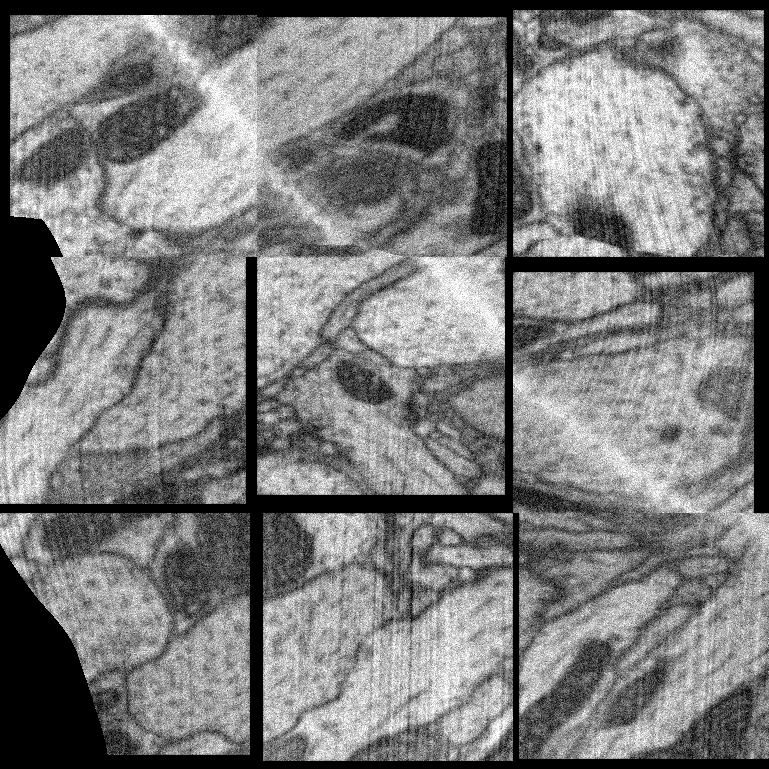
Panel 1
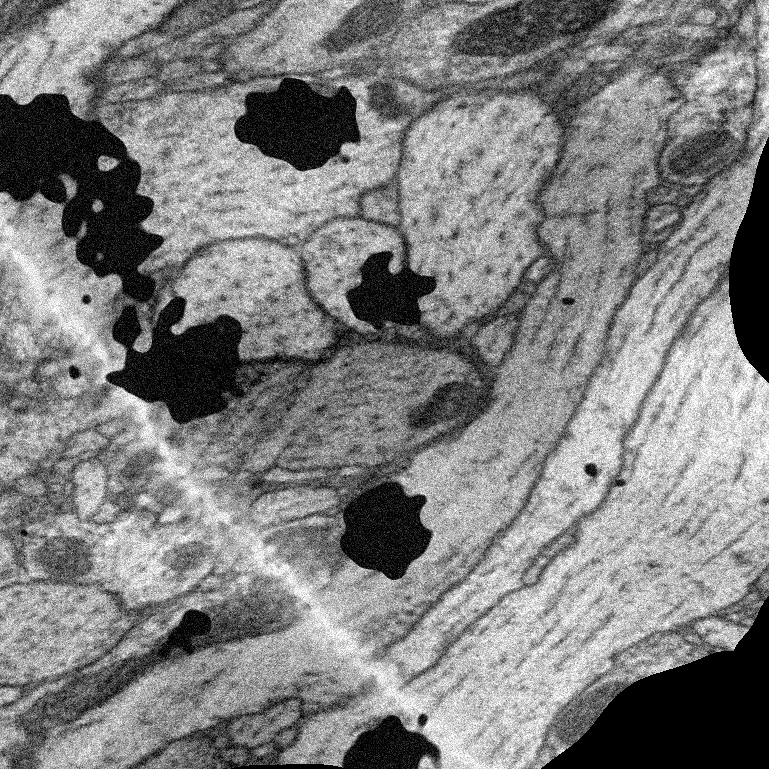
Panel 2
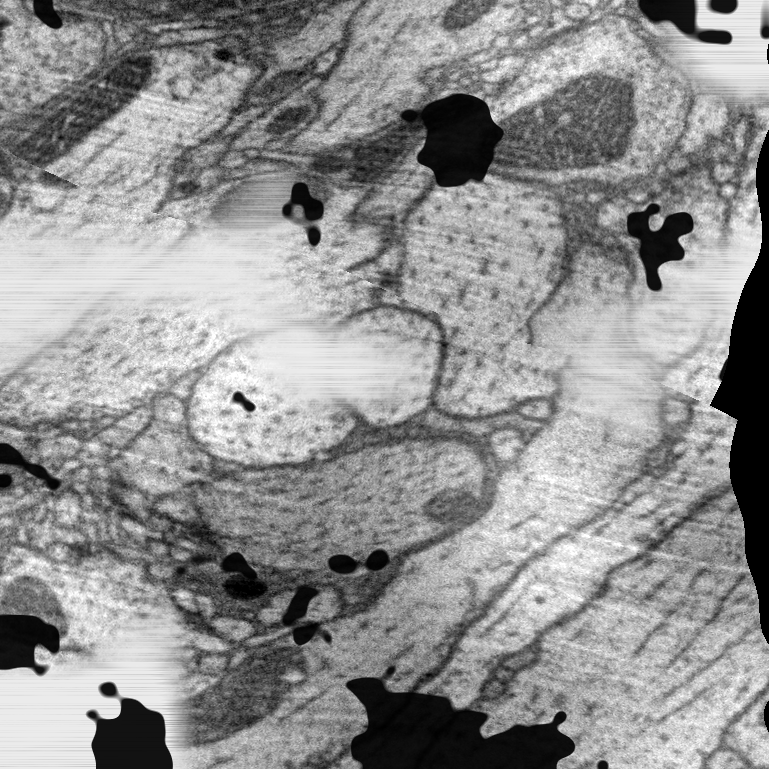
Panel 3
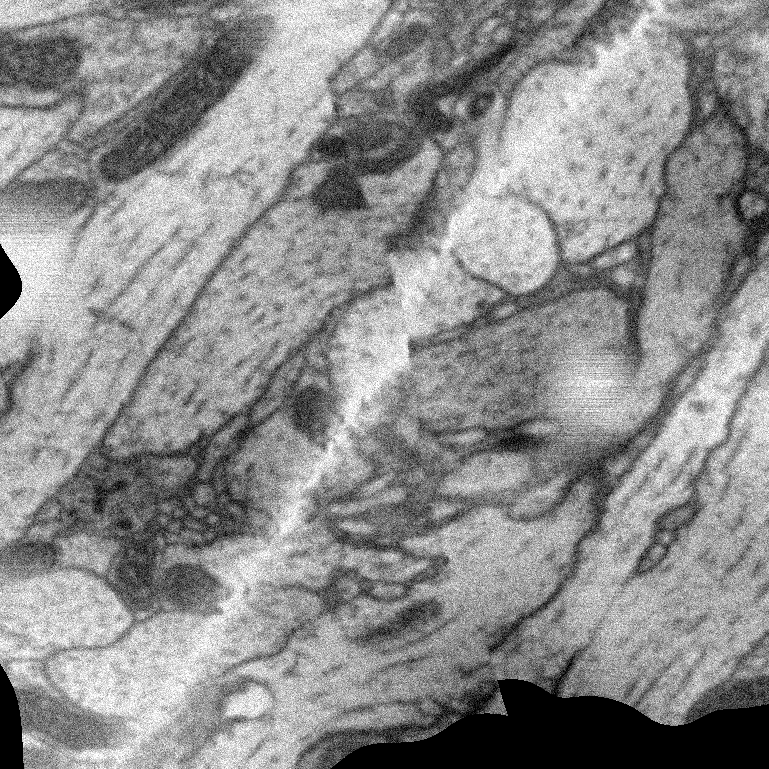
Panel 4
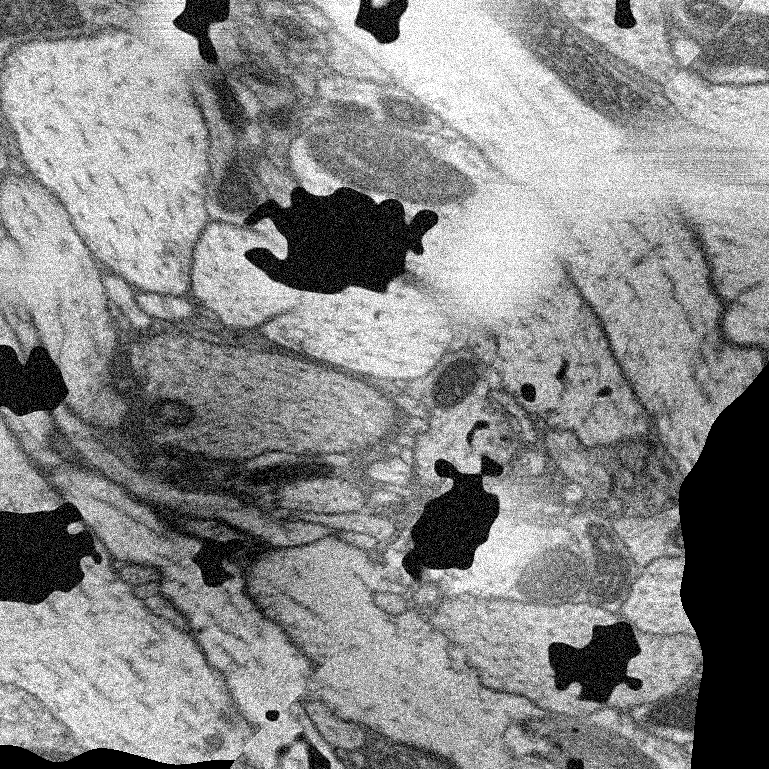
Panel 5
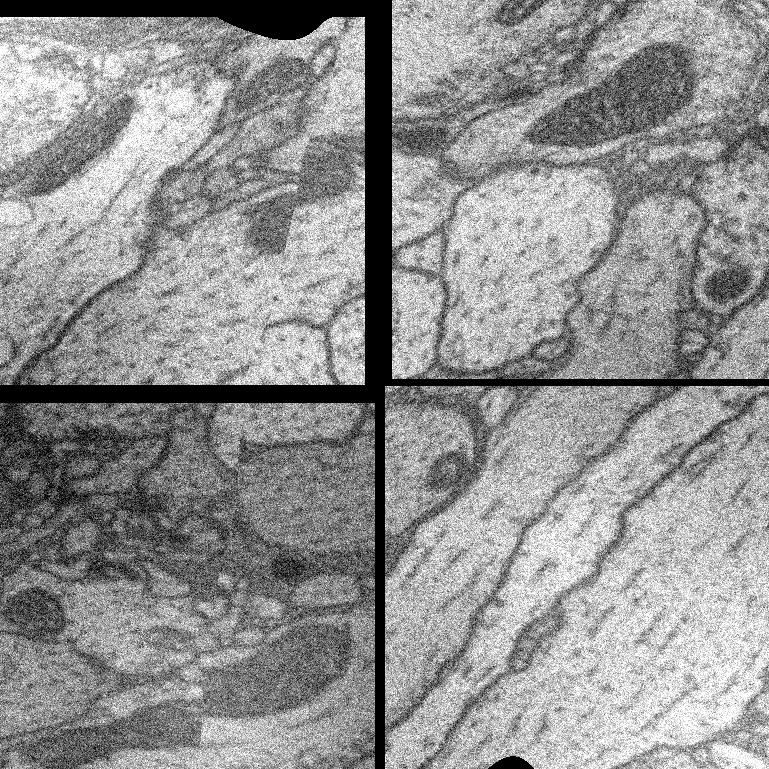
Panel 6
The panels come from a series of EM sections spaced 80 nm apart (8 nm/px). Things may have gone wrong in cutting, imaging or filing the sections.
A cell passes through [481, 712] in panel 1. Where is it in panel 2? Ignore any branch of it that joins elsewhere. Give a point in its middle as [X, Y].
[252, 731]

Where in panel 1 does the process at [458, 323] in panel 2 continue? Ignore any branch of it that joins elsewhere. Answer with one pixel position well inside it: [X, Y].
[617, 152]

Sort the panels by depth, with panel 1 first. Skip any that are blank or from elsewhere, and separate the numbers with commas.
1, 5, 4, 3, 6, 2

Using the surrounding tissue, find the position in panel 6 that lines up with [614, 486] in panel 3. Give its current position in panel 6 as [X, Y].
[616, 422]

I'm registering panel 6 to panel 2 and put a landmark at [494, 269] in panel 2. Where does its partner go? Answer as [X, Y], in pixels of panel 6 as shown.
[519, 334]

